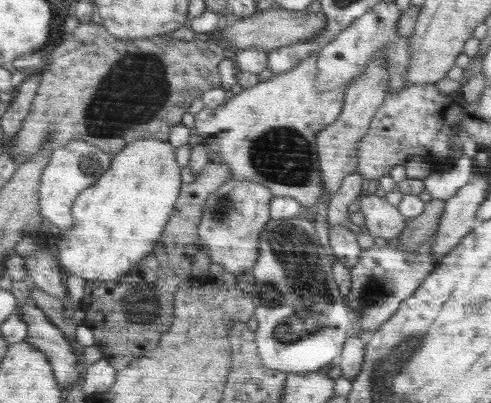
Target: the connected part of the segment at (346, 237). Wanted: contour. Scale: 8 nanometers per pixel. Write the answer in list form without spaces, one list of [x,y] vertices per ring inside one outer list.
[[[331,225],[329,243],[333,249],[336,260],[341,262],[345,268],[351,270],[359,261],[359,254],[364,247],[364,240],[358,230],[351,230],[343,225]]]

